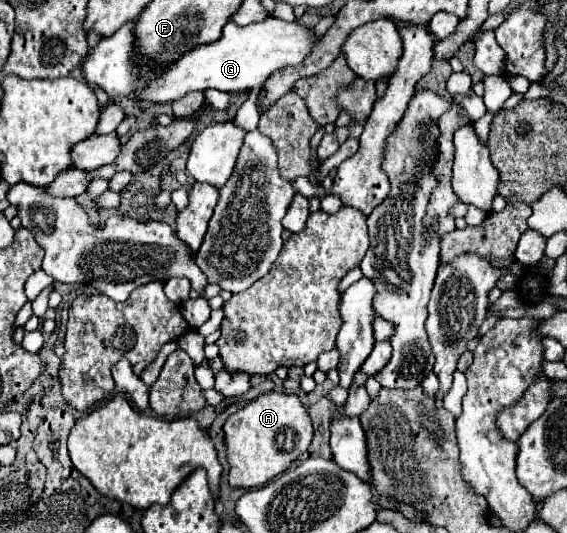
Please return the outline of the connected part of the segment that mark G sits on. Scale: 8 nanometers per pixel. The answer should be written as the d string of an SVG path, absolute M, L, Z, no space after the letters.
M266 17L260 23L250 23L250 25L236 25L234 21L228 21L224 25L222 37L210 45L198 45L198 49L192 49L192 53L184 53L178 61L174 61L168 67L156 67L154 61L150 59L138 59L136 57L136 35L134 35L134 25L136 21L130 21L126 25L122 25L122 29L118 29L114 35L110 37L102 37L98 41L98 45L94 45L92 49L88 49L86 61L82 61L82 75L90 85L96 85L100 89L106 91L106 95L110 99L116 97L136 97L138 101L144 103L170 103L176 101L180 97L184 97L190 91L206 91L206 89L218 89L218 91L246 91L246 89L260 89L264 85L264 81L290 65L300 65L310 53L312 47L320 41L320 37L314 33L314 29L298 25L294 23L286 23L280 21L276 17Z

